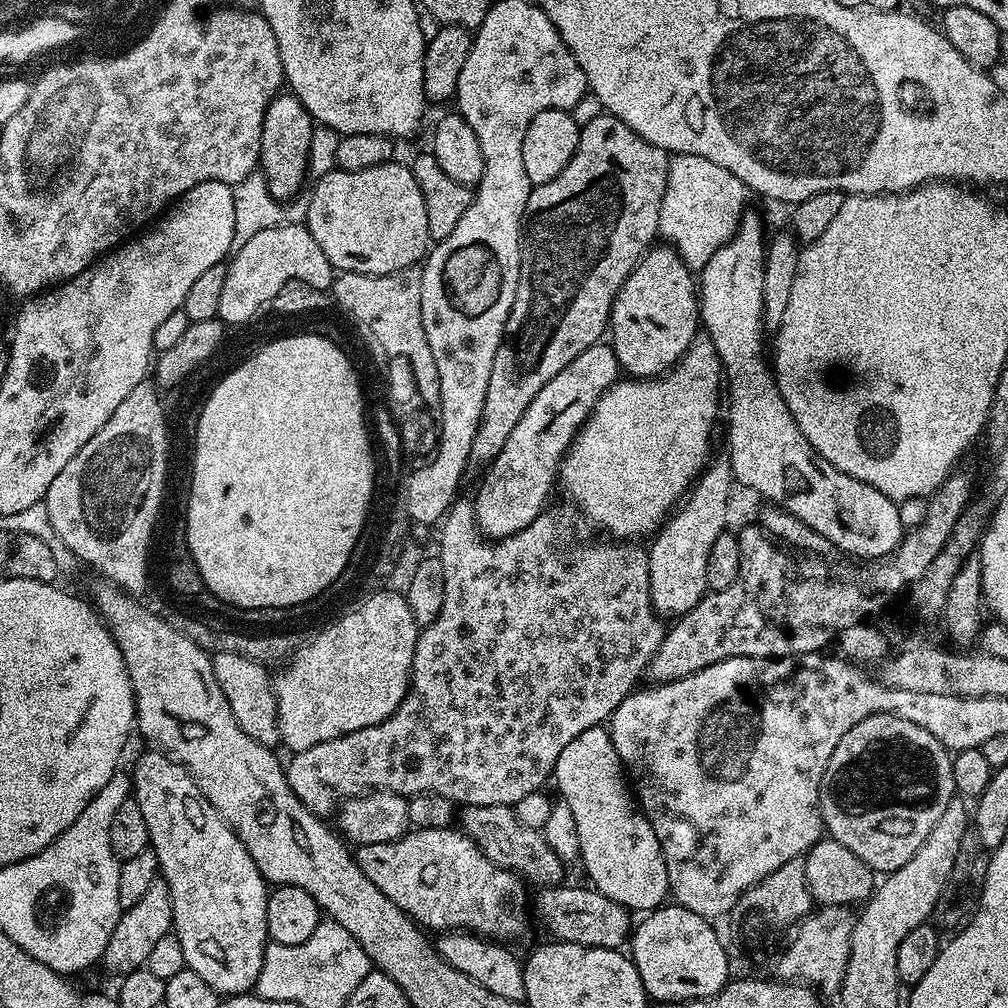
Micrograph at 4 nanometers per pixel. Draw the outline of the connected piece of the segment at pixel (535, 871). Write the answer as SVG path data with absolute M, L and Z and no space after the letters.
M509 805L467 806L458 821L459 827L480 847L482 854L490 858L497 868L506 868L525 881L533 880L536 886L556 886L561 883L566 864L547 844L543 831L526 826Z

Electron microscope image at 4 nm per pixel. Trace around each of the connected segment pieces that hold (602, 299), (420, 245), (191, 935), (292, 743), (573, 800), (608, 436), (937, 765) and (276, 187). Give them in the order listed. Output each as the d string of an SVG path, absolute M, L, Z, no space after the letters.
M601 114L598 118L590 118L590 122L586 122L581 127L580 141L574 150L574 158L570 158L570 162L564 167L562 174L558 174L558 178L554 178L550 182L533 187L530 198L526 202L520 234L518 290L514 294L514 306L510 310L508 321L504 327L504 339L501 340L498 350L494 354L494 366L490 370L490 382L486 386L486 402L482 406L478 434L474 438L474 446L470 446L473 465L487 466L491 464L502 450L506 438L510 438L510 430L514 430L514 426L518 426L518 418L522 418L522 414L530 406L530 402L534 402L538 390L542 390L542 386L546 386L546 382L550 382L550 378L554 378L554 374L558 374L558 370L566 370L566 366L570 366L570 362L574 362L574 358L578 358L578 354L582 354L582 350L601 343L603 336L600 335L603 332L605 335L606 329L609 327L612 303L618 290L626 282L628 275L635 270L636 264L649 245L655 241L652 239L657 239L659 211L662 210L662 198L666 192L669 159L669 153L646 142L646 138L642 138L637 132L630 130L630 126L626 126L626 122L622 122L616 116Z
M396 163L379 164L353 172L333 170L315 181L312 197L307 197L306 200L306 227L310 234L314 234L314 242L322 246L322 254L326 254L333 269L377 276L411 268L425 259L430 248L426 226L426 202L422 202L422 190L418 190L418 182L414 182L411 167L407 163Z
M159 750L148 751L152 752L142 753L136 769L131 769L130 779L134 798L138 806L142 806L142 814L146 817L148 843L160 863L160 876L168 883L172 932L180 943L183 963L194 970L194 974L199 974L210 985L210 990L222 998L251 993L258 982L258 974L262 974L264 951L270 943L266 926L269 885L254 858L250 858L246 846L236 837L235 830L200 793L188 769Z
M375 591L361 601L352 613L334 621L313 640L309 640L287 661L288 669L280 677L275 677L278 730L283 747L288 747L289 753L310 750L310 746L330 742L366 726L381 724L390 718L390 714L394 714L394 710L398 710L402 698L408 693L418 625L403 595L399 591L384 591Z
M609 729L582 730L562 754L554 773L559 799L574 814L580 857L591 887L633 913L647 914L669 899L666 862L658 838L630 791L626 769L614 750Z
M692 345L684 351L680 361L669 368L663 376L655 378L620 378L616 383L611 384L605 392L600 395L594 410L589 414L588 420L580 427L575 438L572 439L572 446L564 459L560 462L558 473L559 487L564 487L564 492L580 507L580 512L592 524L600 528L609 528L611 535L616 538L640 538L636 536L651 537L659 529L660 525L668 519L670 513L683 501L687 491L692 487L697 476L705 471L709 463L708 447L711 446L712 427L716 424L716 411L722 408L722 365L715 352L705 350L699 352L697 345Z
M883 712L858 722L854 730L842 734L842 742L834 746L830 762L826 762L819 806L824 832L831 839L842 842L846 850L858 854L873 873L887 874L906 866L906 862L914 858L914 850L926 842L926 834L934 830L938 818L942 818L946 806L950 806L957 795L952 762L949 749L944 748L930 730L922 730L922 726L906 722L906 718Z
M281 91L270 102L262 122L258 168L275 200L288 202L301 195L300 187L304 184L304 176L309 175L308 155L313 127L314 121L306 106L302 106L302 102L291 91Z

